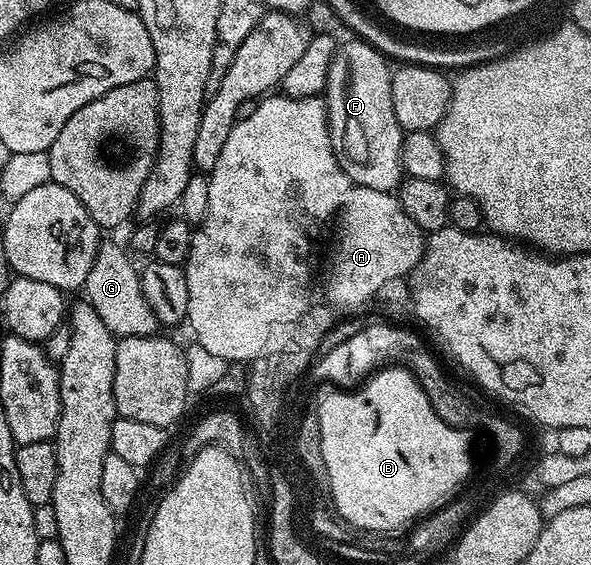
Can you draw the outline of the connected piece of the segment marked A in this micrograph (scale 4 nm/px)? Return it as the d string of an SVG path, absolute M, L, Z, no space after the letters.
M355 186L340 205L334 226L335 251L327 270L327 298L343 310L370 303L387 281L407 278L423 255L424 230L409 218L389 190Z

